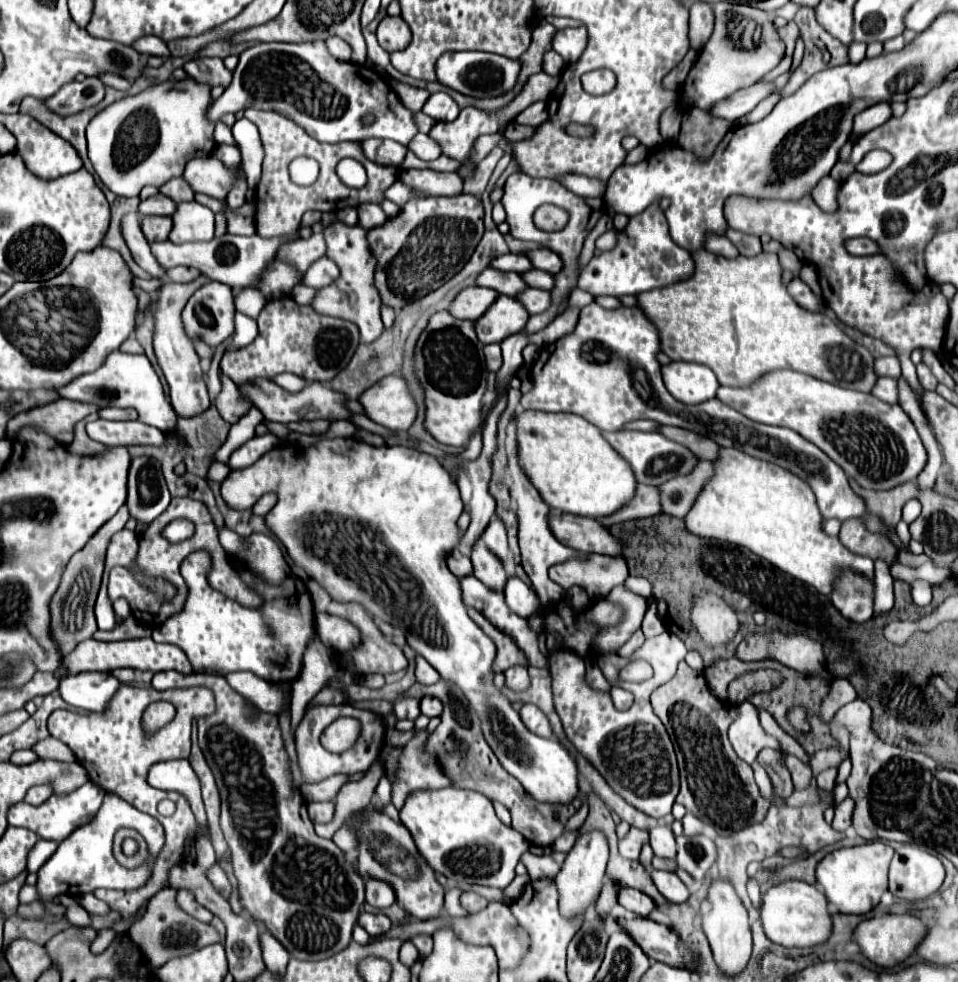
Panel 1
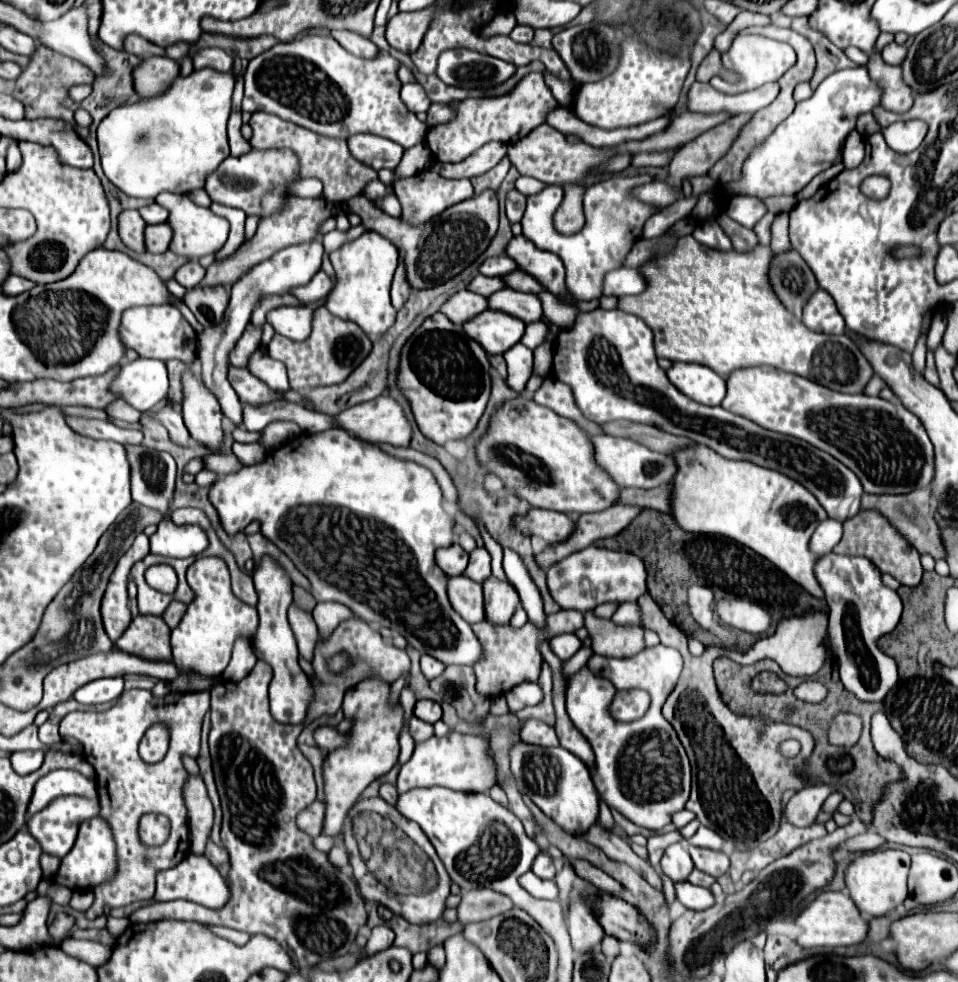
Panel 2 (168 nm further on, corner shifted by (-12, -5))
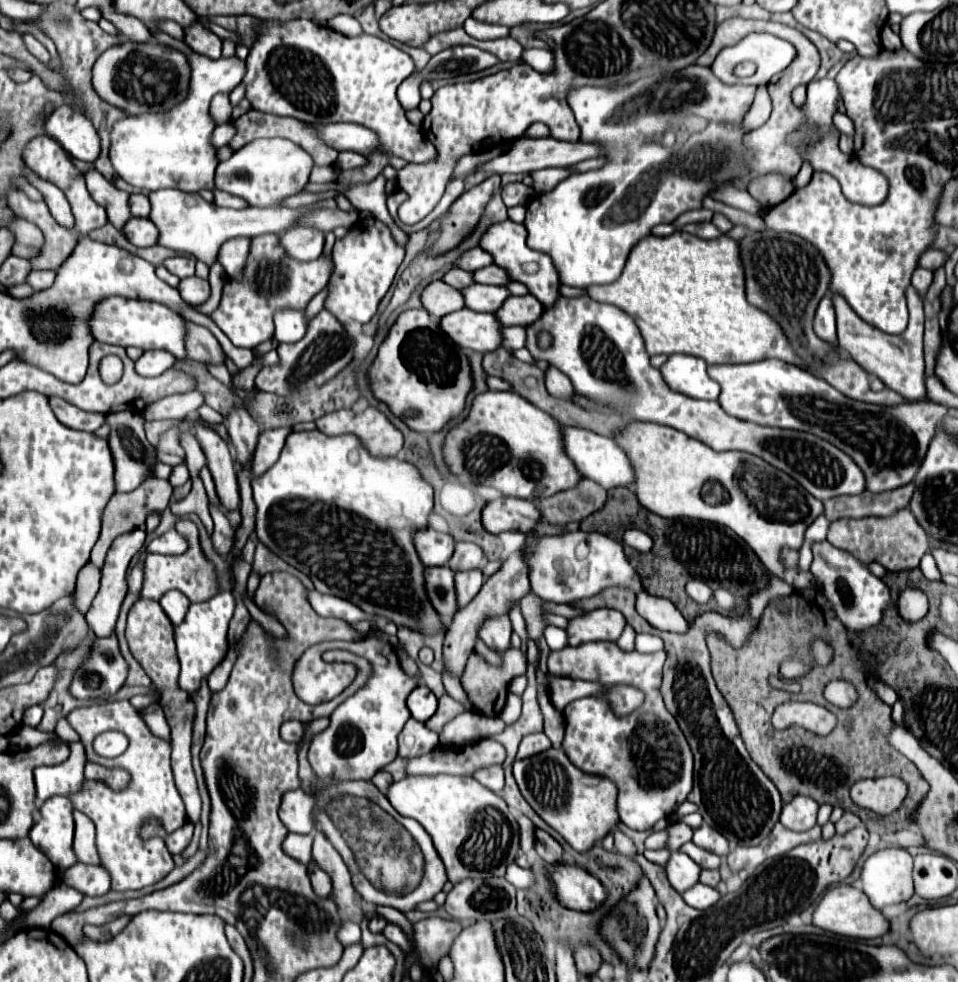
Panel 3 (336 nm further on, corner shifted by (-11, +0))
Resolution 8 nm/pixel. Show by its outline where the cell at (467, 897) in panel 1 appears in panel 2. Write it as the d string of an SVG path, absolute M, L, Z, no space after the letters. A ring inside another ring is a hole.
M476 888L462 894L462 902L458 906L458 920L460 924L482 922L498 916L500 912L512 910L512 900L490 888Z

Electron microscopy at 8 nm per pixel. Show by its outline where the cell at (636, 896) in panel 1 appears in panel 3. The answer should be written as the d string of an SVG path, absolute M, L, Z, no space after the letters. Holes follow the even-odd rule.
M535 829L535 851L539 853L539 857L547 863L547 865L555 865L555 863L561 863L561 845L545 831L541 829Z

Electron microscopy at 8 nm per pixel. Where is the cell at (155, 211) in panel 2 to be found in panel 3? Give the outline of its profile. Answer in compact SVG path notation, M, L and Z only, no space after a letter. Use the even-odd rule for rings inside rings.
M133 193L133 195L129 197L129 209L131 209L131 215L133 215L133 217L147 217L149 211L151 211L147 195Z

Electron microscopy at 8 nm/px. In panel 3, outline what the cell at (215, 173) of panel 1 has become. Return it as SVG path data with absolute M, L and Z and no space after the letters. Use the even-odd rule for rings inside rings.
M257 139L217 165L215 189L239 195L253 207L275 207L281 199L299 193L309 181L313 159L287 139Z

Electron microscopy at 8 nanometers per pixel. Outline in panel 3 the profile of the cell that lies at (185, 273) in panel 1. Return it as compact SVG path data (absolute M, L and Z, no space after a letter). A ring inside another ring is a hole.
M183 255L169 257L169 259L165 259L165 261L163 261L163 265L167 267L167 271L169 271L169 273L177 275L179 279L195 275L195 259L193 259L193 257L183 257Z

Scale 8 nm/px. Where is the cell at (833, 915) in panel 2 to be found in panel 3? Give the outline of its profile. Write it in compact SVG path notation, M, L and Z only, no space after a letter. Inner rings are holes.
M837 885L825 891L819 907L813 913L813 925L837 935L857 939L875 939L889 931L889 921L883 917L883 913L869 903L867 895L861 889L855 889L851 885Z

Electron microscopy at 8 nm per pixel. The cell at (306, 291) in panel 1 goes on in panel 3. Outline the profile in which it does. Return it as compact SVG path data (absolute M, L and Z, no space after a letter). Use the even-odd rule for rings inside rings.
M245 237L231 239L231 241L227 241L227 243L221 245L217 261L223 265L223 269L227 271L227 275L231 275L231 277L237 279L239 273L241 273L241 269L243 269L247 251L249 251L249 239L245 239Z

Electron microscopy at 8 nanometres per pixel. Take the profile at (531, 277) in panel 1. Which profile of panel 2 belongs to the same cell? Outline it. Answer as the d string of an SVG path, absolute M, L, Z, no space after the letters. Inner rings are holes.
M524 270L520 272L512 272L512 276L506 276L504 280L508 280L508 286L512 290L518 290L518 292L532 292L532 294L540 294L540 292L546 292L546 288L530 274L526 274Z

